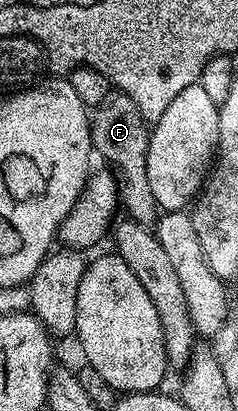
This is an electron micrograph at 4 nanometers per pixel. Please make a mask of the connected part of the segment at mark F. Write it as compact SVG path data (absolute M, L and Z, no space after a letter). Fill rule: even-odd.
M120 94L110 95L109 99L102 104L96 105L95 111L91 116L89 132L93 136L93 147L96 155L102 156L106 160L108 167L112 169L117 177L117 192L120 203L125 208L130 219L143 225L145 228L153 228L156 225L159 209L155 202L155 194L151 194L151 186L147 179L147 146L149 145L150 125L139 114L135 102L131 102L129 96Z

